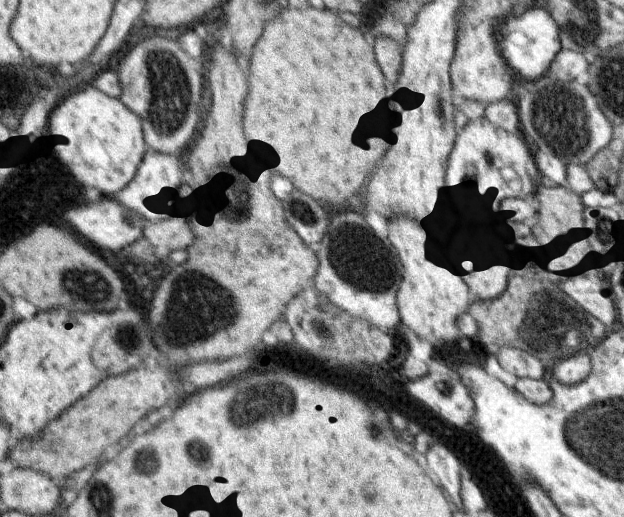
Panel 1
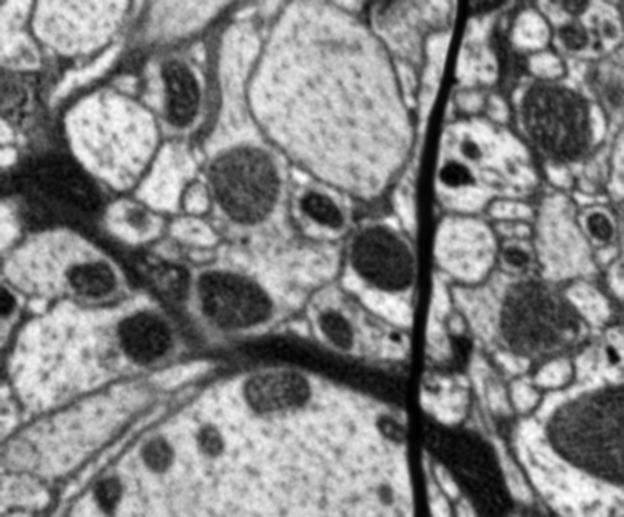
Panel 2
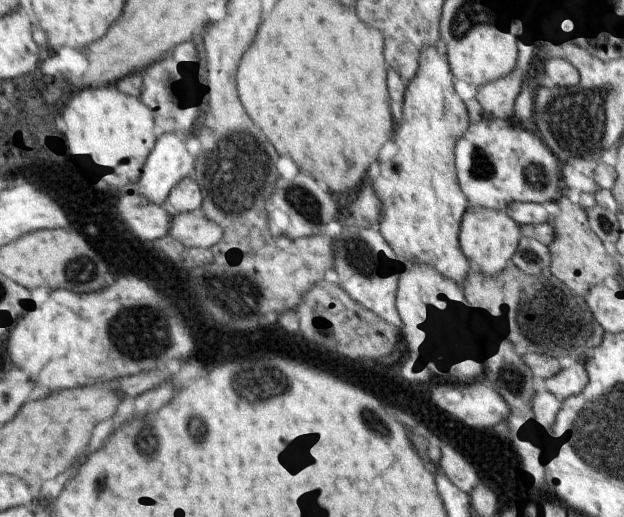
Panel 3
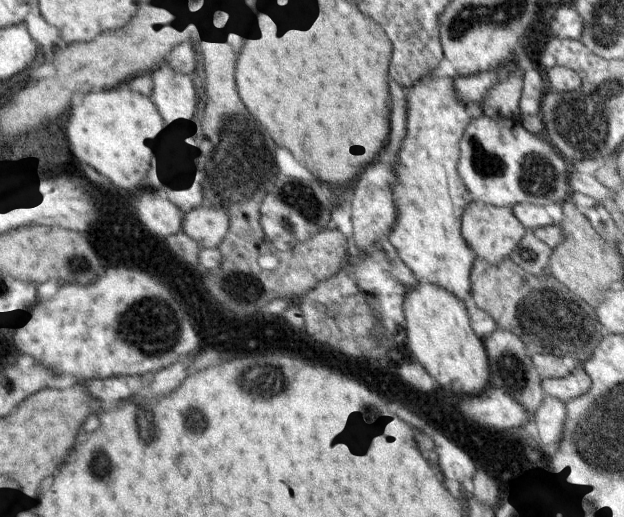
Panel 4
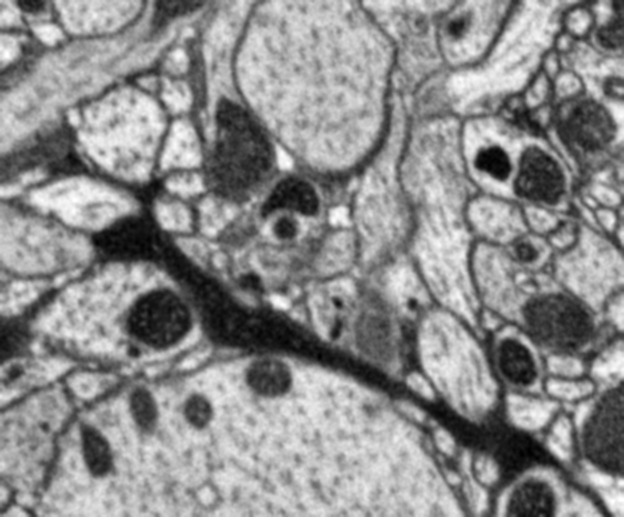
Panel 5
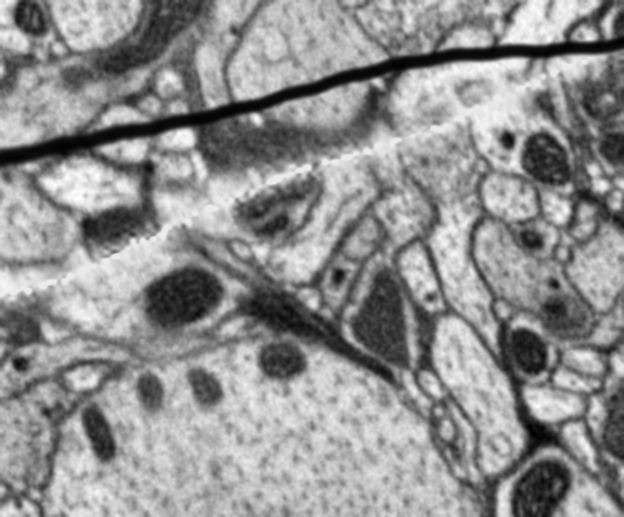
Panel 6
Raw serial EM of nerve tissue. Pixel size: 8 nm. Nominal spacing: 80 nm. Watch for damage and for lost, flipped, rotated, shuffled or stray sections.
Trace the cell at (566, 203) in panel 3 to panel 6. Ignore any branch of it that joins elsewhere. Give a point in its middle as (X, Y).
(598, 269)

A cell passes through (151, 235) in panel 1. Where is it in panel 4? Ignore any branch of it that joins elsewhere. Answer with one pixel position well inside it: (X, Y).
(210, 225)

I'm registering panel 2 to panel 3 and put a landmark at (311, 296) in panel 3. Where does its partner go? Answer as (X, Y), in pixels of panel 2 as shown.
(326, 297)

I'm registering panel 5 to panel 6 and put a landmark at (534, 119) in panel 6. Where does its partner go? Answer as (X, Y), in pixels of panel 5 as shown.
(530, 140)

